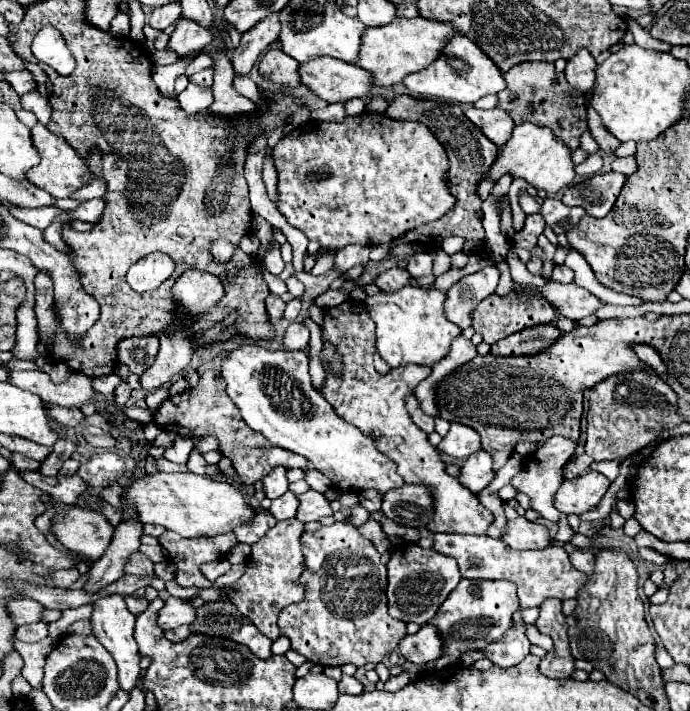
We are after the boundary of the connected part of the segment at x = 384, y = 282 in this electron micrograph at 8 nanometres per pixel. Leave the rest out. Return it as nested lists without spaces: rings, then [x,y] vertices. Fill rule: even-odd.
[[[393,267],[393,269],[387,269],[383,273],[379,273],[373,283],[381,289],[381,291],[397,291],[401,289],[403,285],[409,283],[409,273],[405,269],[399,269],[399,267]]]

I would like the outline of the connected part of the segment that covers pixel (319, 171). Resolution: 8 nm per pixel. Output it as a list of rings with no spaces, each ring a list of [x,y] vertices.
[[[361,113],[341,123],[307,121],[295,127],[275,145],[277,167],[277,209],[289,225],[317,241],[321,247],[343,249],[345,245],[379,245],[443,217],[453,207],[453,195],[447,191],[445,167],[447,155],[435,135],[421,123],[395,121],[379,113]]]

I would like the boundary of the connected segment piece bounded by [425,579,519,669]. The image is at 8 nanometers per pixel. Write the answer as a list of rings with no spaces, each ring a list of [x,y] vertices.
[[[461,579],[459,585],[451,591],[449,599],[439,607],[437,615],[433,617],[433,625],[441,631],[445,639],[445,655],[433,663],[427,663],[425,669],[441,669],[449,667],[465,651],[481,649],[485,643],[493,643],[493,639],[501,639],[505,635],[505,627],[513,623],[513,613],[519,609],[519,599],[513,583],[509,581],[475,581],[475,579]]]

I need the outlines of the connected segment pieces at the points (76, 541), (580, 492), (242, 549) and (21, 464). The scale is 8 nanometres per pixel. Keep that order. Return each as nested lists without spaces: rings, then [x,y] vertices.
[[[51,499],[51,505],[55,509],[51,519],[51,533],[55,539],[63,547],[97,561],[113,539],[113,525],[95,511],[85,511],[55,499]]]
[[[589,471],[577,479],[563,481],[553,497],[553,505],[559,513],[579,515],[597,507],[609,487],[609,479],[597,471]]]
[[[237,543],[237,545],[229,551],[227,559],[229,559],[231,563],[245,563],[245,561],[247,561],[247,557],[249,557],[249,551],[251,551],[251,547],[249,547],[249,545]]]
[[[17,453],[11,455],[11,465],[13,465],[13,469],[17,469],[21,473],[29,471],[29,469],[39,469],[37,461],[31,461],[29,457],[23,457],[23,455],[17,455]]]

